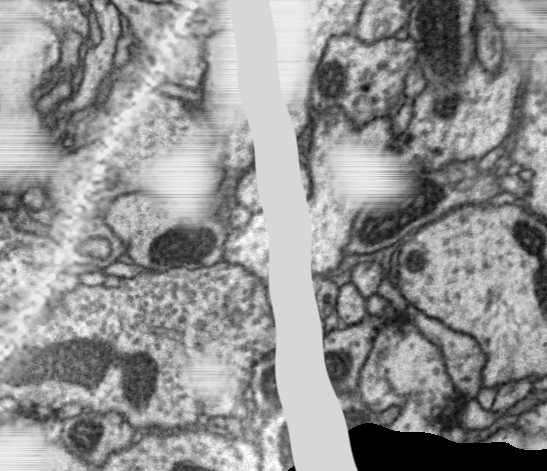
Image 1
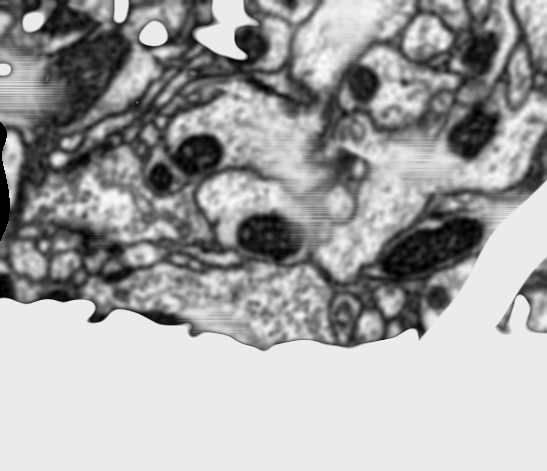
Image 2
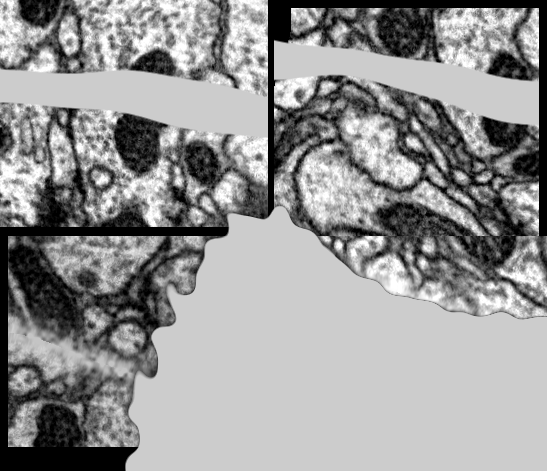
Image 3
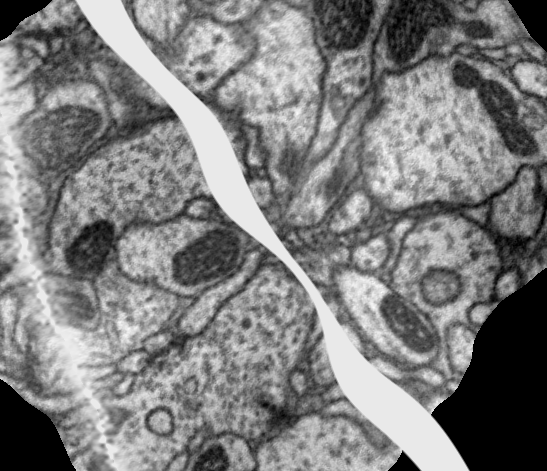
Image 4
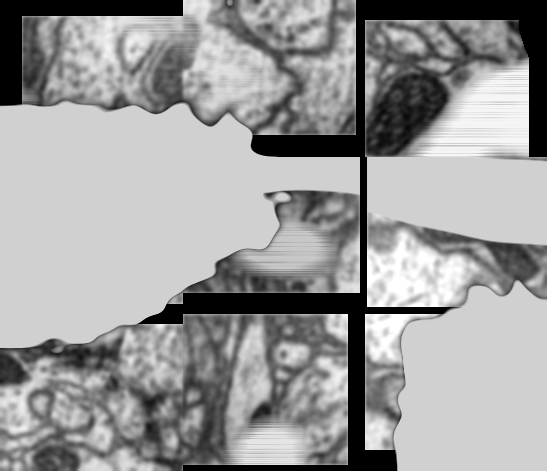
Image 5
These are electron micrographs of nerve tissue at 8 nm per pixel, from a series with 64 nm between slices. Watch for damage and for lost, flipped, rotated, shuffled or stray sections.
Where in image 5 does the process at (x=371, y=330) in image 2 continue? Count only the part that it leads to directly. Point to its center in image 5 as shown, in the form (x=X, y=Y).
(x=292, y=355)

